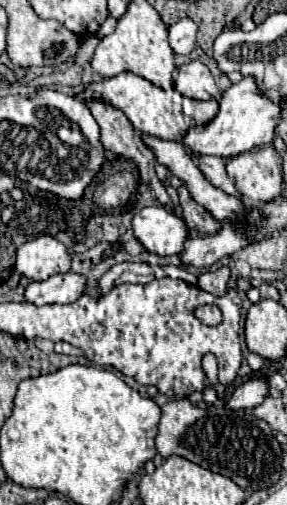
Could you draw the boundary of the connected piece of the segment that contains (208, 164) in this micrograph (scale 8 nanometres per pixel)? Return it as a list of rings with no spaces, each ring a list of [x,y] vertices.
[[[203,155],[203,157],[197,157],[197,159],[199,159],[199,169],[201,169],[201,173],[205,175],[205,179],[207,179],[213,187],[223,189],[225,193],[243,199],[241,193],[235,189],[235,185],[229,181],[227,171],[225,171],[225,161],[223,161],[221,157],[205,157],[205,155]]]

